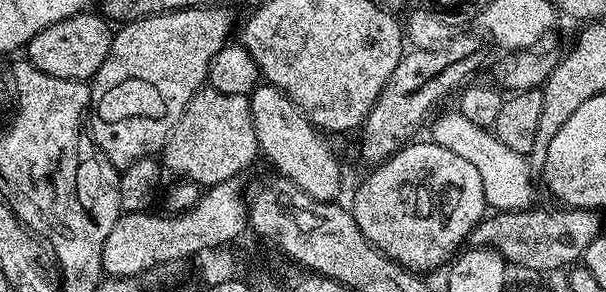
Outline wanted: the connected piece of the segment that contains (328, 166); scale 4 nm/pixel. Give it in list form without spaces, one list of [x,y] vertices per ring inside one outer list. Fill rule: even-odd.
[[[258,83],[249,96],[249,109],[253,115],[255,138],[260,155],[266,156],[277,167],[274,169],[280,175],[286,176],[292,184],[299,190],[303,190],[303,194],[307,194],[312,200],[336,201],[337,195],[341,192],[341,168],[337,165],[328,146],[325,145],[326,137],[285,97],[285,93],[280,92],[274,84]]]

